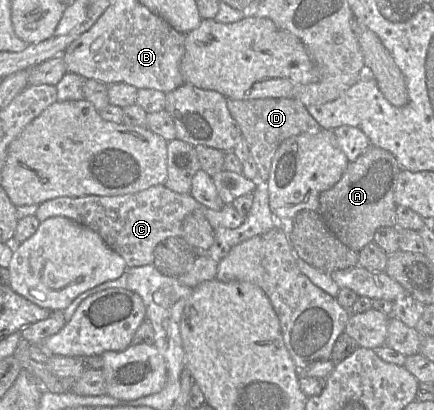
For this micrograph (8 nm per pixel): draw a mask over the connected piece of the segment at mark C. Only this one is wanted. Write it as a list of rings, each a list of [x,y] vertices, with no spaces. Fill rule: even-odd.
[[[163,184],[124,195],[58,197],[39,204],[35,216],[40,222],[50,217],[63,216],[89,227],[125,259],[128,268],[132,268],[153,264],[155,247],[169,237],[181,237],[183,220],[195,210],[200,210],[214,229],[235,229],[241,226],[246,217],[233,205],[213,210],[190,194],[176,193]]]

